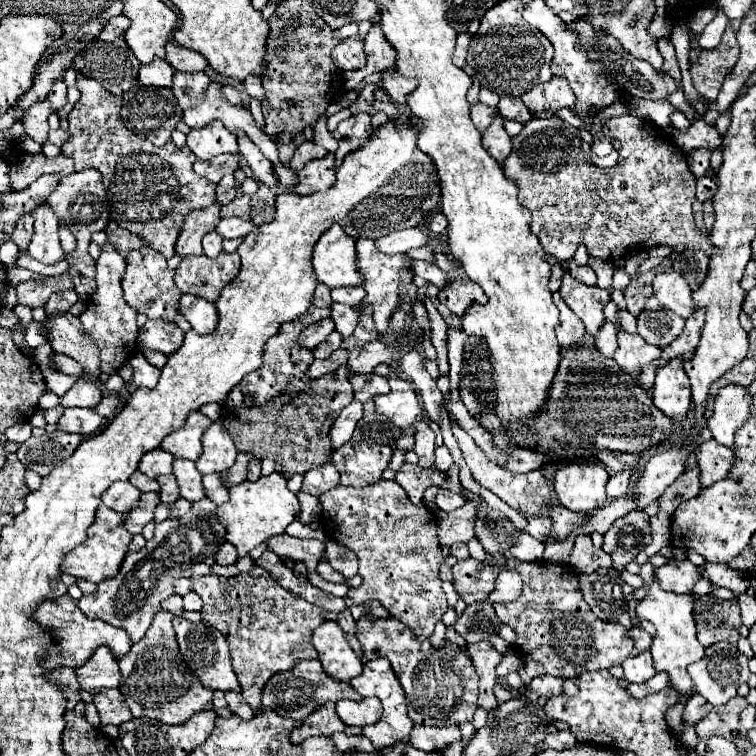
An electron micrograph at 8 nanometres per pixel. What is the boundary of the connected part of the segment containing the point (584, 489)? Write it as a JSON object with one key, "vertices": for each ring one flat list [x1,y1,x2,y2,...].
{"vertices":[[567,462,557,470,553,488,563,508,591,512,605,506,607,480,607,470,597,462]]}

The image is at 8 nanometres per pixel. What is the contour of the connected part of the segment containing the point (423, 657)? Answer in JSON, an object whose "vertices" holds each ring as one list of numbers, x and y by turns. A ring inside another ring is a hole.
{"vertices":[[361,616,357,620,357,632,355,632,363,658,371,660,375,656,383,656,391,662,409,704,409,718,415,722,409,744,413,748,431,752,431,750,445,750,447,746,461,742,461,732,457,726,447,724,461,724,471,722,473,712,477,708,477,682,479,676,475,674,475,668,471,666,471,660,467,658,467,652,457,648,455,644,447,644,441,650,435,650,429,640,419,642,413,638,411,630,403,626,397,618,371,618],[427,724,427,726,421,726],[443,726,443,728,433,728]]}

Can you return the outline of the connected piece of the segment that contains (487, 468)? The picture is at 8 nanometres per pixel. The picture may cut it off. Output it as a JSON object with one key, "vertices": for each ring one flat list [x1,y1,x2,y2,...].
{"vertices":[[451,422,451,432,457,438,457,444,467,460,467,466,471,468,471,472,479,484,489,488,493,494,497,494,503,502,507,502,517,512,529,512,529,514,539,514,539,516,547,514,547,506,551,506,551,486,547,484,547,478,539,470,533,470,527,474,513,474,509,470,503,470,497,464,487,460,487,456,475,446,471,436,467,436,457,422]]}

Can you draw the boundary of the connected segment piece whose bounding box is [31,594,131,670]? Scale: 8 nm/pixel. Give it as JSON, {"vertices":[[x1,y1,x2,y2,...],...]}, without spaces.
{"vertices":[[69,594,61,596,61,598,55,598,55,600,45,600,37,606,37,610,31,614,31,618,41,626,41,628,51,628,51,634,55,638,55,648,51,648,45,656,43,656,43,670,55,670,59,666,69,666,69,668,75,668,75,666,81,666,83,662,87,662,87,658,91,656,91,652,97,648,97,646,107,646,113,656,119,660,123,658,129,648,131,648,131,640,127,638,125,630,119,630,115,626,107,626,103,624,101,620,89,620,77,606,77,600,73,600]]}

